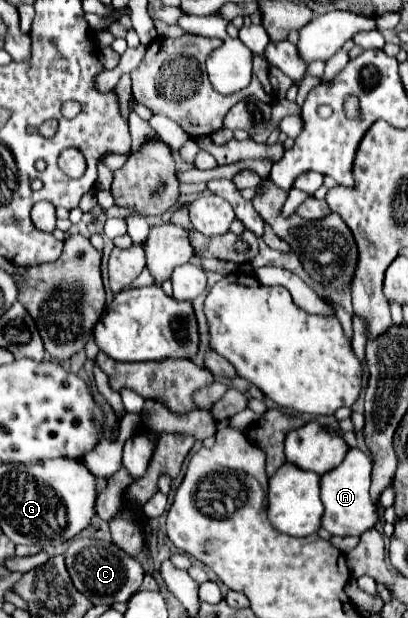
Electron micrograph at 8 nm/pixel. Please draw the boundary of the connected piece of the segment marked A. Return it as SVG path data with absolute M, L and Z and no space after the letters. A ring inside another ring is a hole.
M349 449L343 463L333 471L321 477L321 501L325 505L325 513L321 517L321 527L331 535L361 535L363 531L375 527L379 513L369 497L369 481L371 481L371 459L359 449Z

